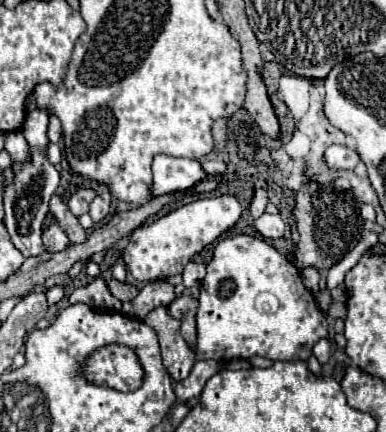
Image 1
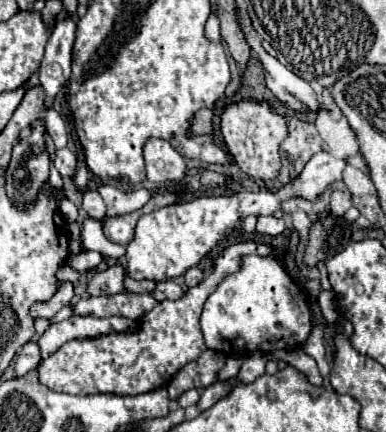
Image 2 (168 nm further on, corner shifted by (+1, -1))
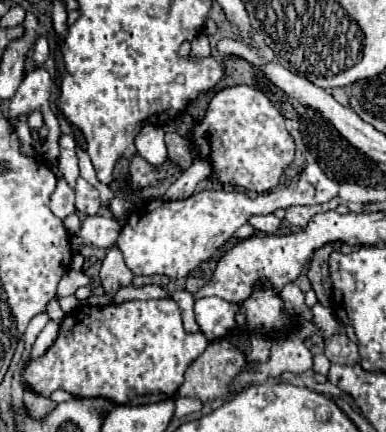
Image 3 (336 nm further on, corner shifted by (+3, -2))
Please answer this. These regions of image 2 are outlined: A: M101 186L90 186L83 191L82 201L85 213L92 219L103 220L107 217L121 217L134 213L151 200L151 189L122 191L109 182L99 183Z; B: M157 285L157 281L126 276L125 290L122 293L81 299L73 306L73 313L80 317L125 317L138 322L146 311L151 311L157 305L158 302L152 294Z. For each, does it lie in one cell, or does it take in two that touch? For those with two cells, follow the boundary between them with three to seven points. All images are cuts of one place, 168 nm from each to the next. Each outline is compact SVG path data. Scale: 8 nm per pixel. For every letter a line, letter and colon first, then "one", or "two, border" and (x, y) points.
A: two, border (97, 187), (105, 203), (106, 215)
B: two, border (125, 290), (134, 293), (151, 293)

